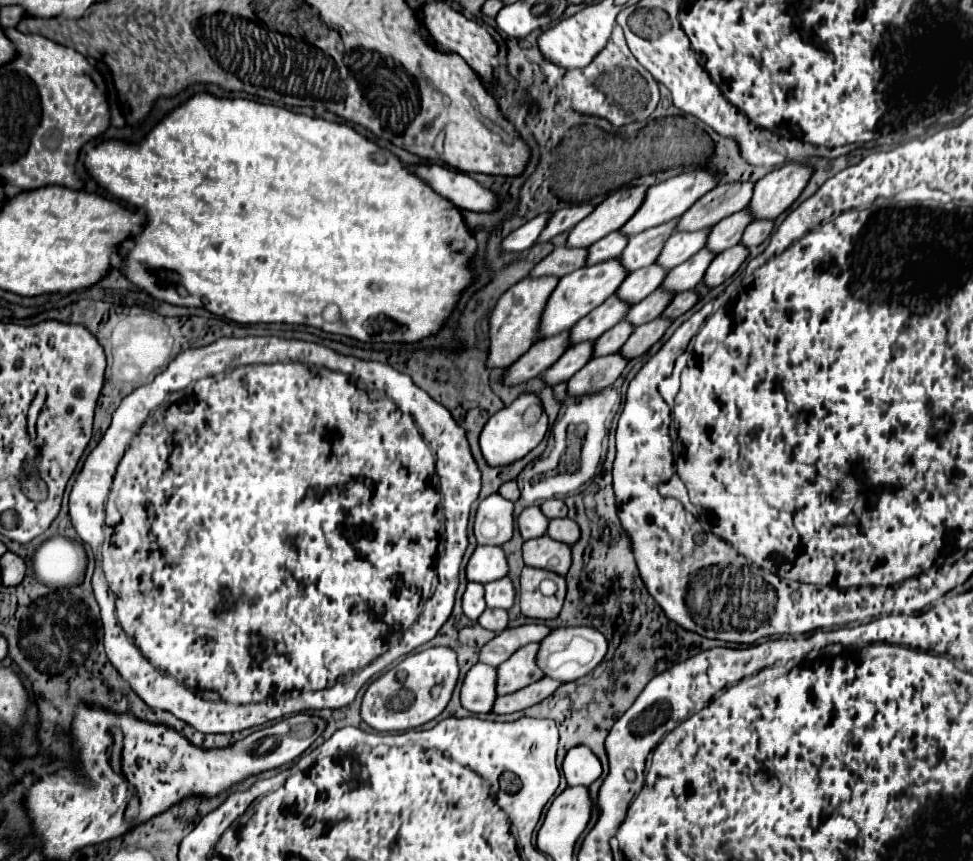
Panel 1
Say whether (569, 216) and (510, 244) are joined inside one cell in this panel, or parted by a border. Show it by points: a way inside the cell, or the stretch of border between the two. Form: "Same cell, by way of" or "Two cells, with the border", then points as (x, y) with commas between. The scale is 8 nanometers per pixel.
Two cells, with the border (537, 243), (539, 236), (542, 234), (542, 231), (547, 227), (549, 220), (552, 218), (552, 213)

